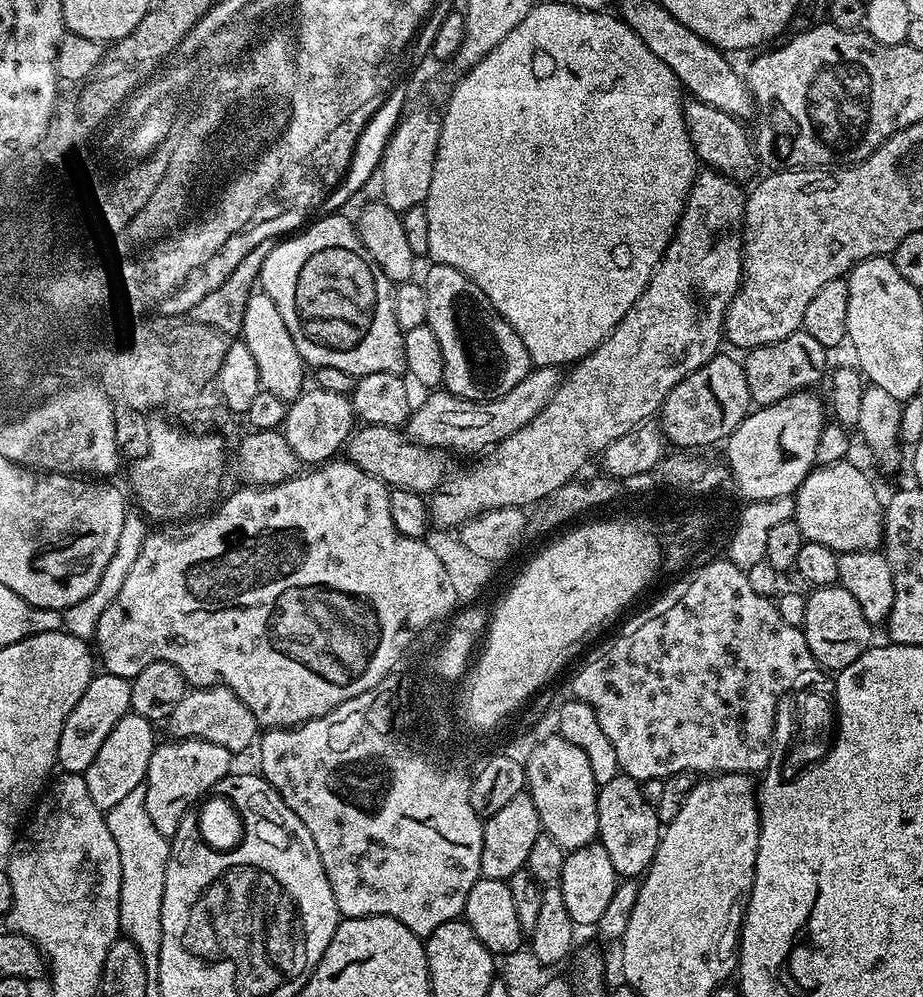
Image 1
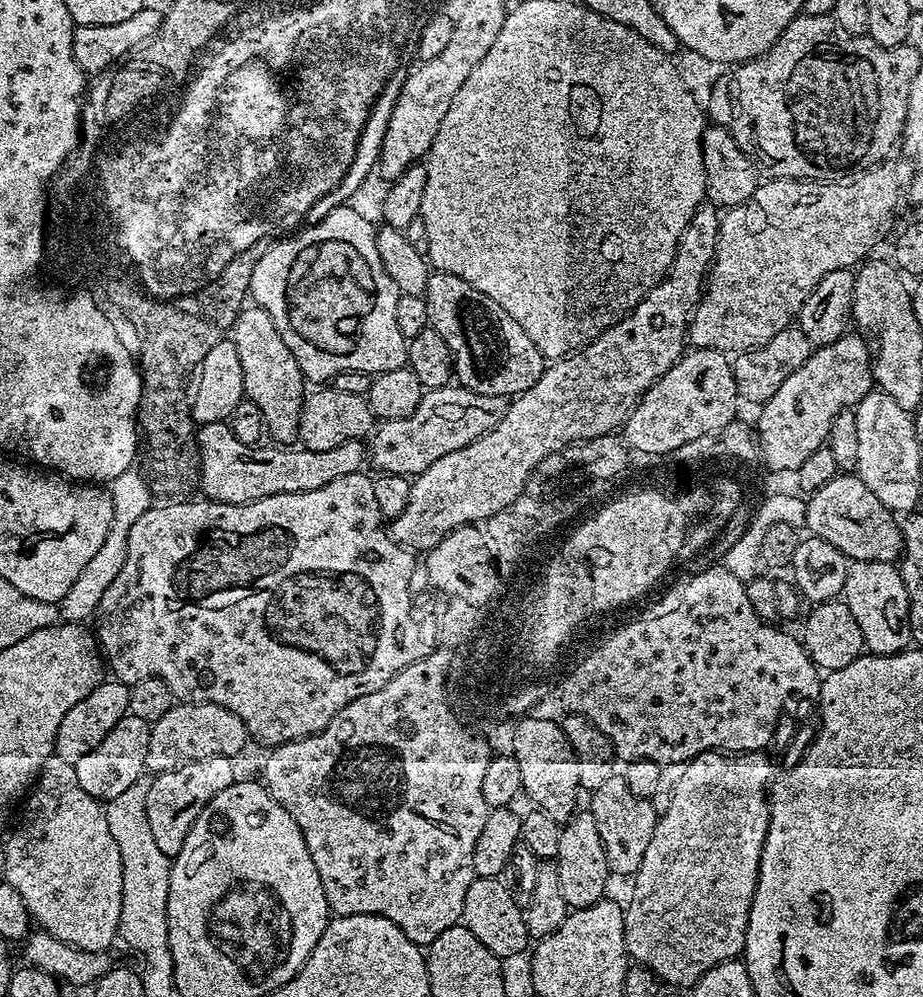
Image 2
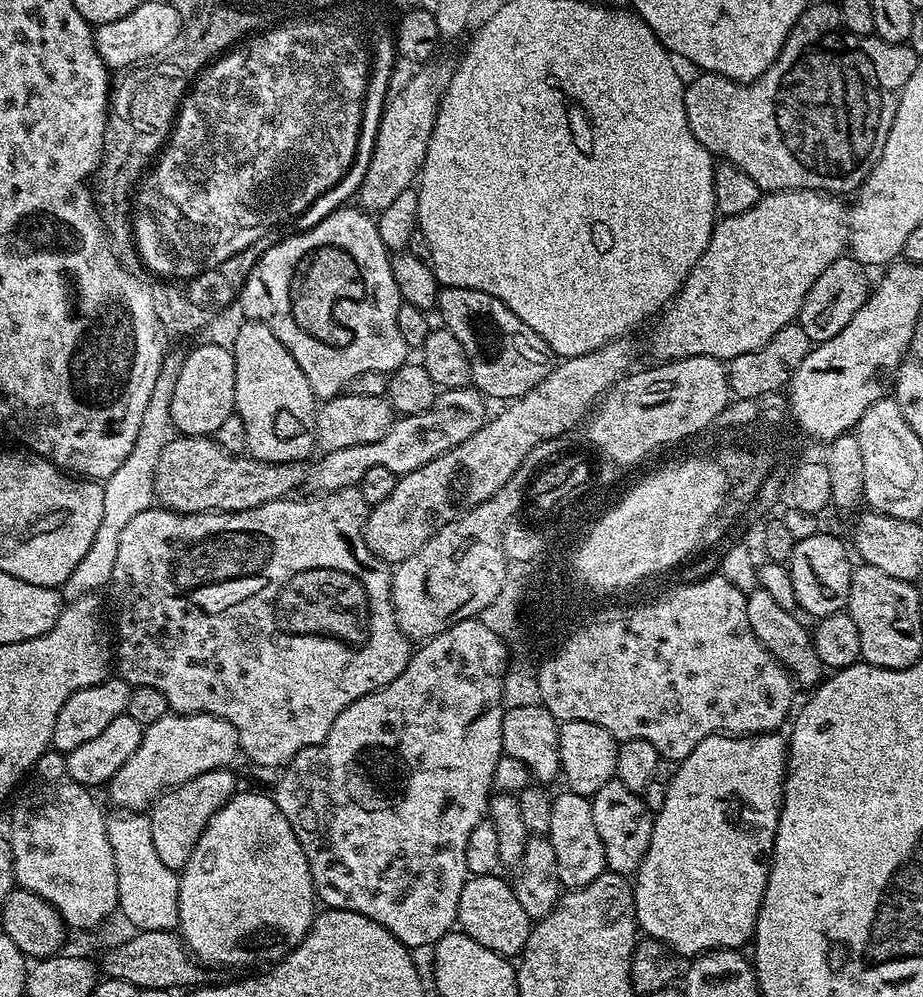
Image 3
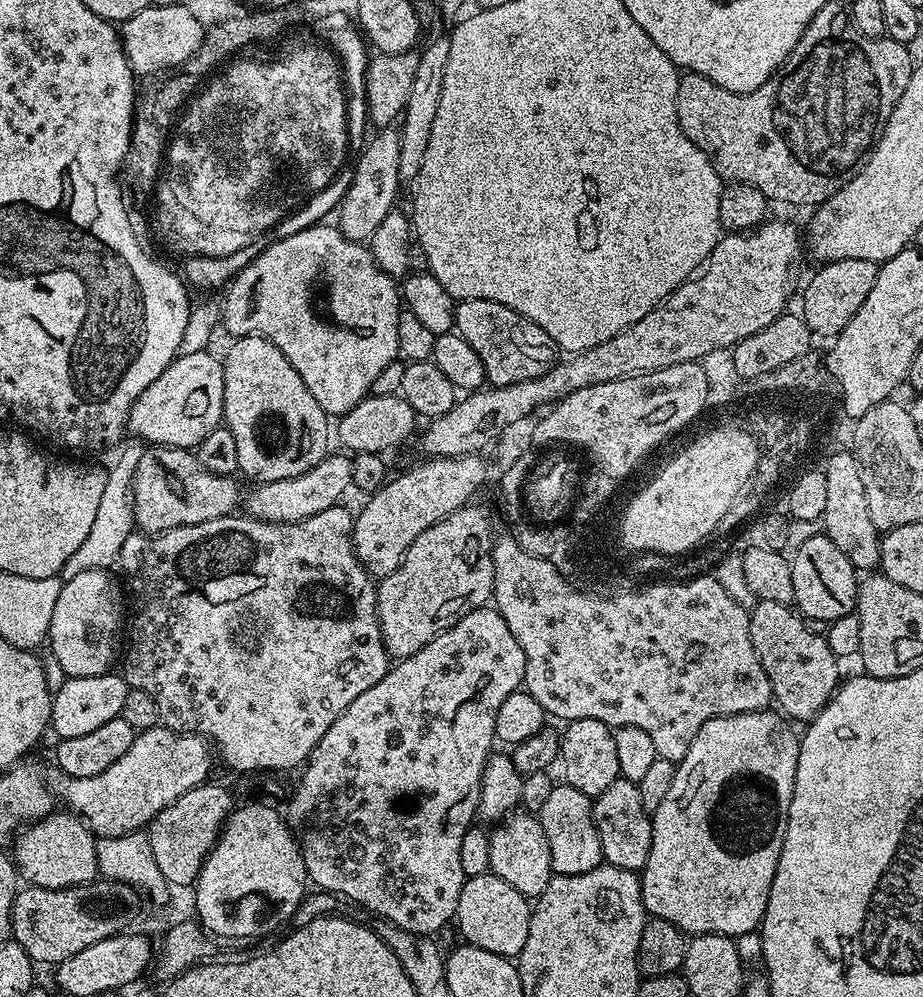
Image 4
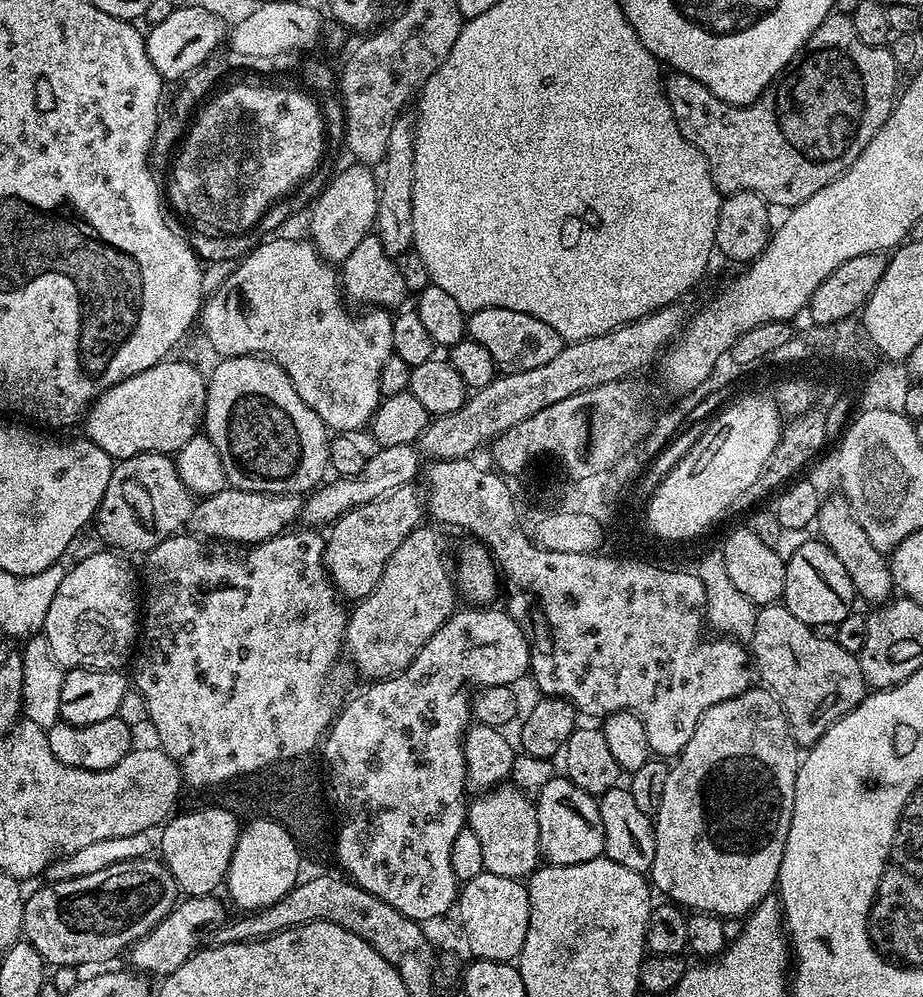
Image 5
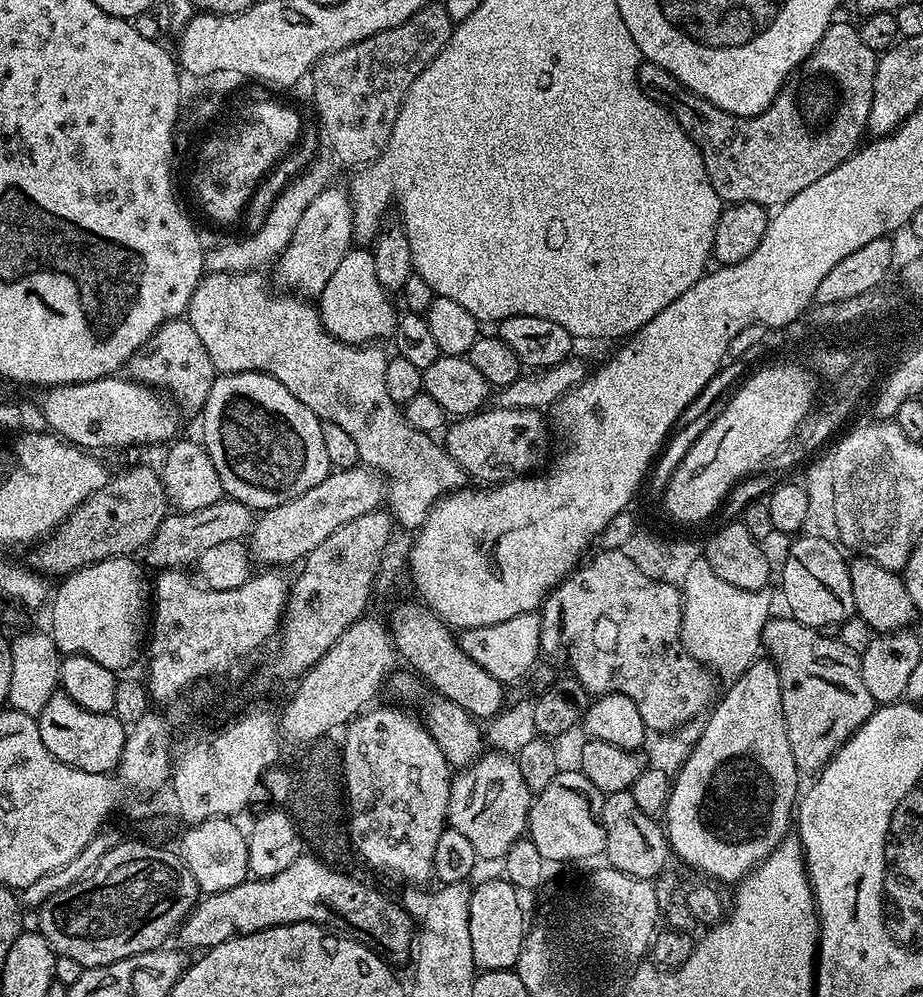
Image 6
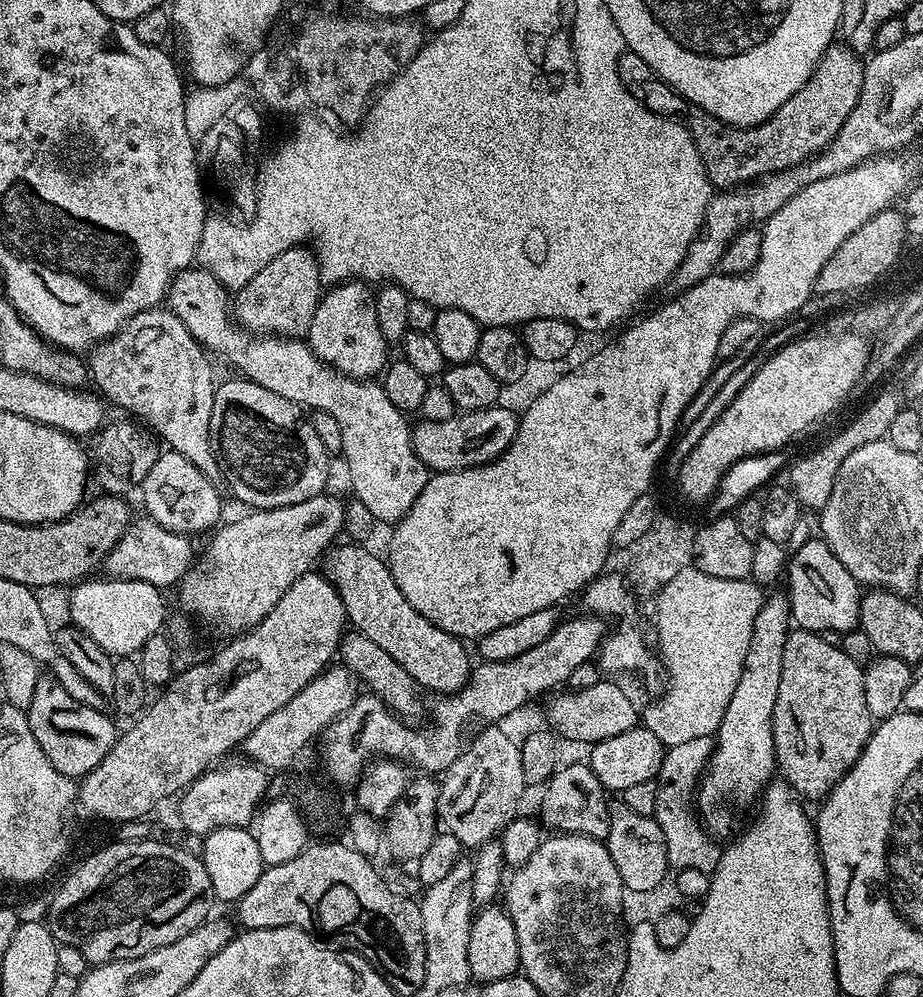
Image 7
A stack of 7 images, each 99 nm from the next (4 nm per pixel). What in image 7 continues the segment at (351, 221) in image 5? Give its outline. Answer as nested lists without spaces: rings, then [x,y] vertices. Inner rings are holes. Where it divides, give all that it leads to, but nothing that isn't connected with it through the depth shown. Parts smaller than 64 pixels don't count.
[[[297,246],[270,258],[246,286],[235,289],[234,316],[239,327],[249,332],[304,338],[310,330],[310,322],[314,322],[314,310],[321,295],[320,266],[315,251],[308,246]]]

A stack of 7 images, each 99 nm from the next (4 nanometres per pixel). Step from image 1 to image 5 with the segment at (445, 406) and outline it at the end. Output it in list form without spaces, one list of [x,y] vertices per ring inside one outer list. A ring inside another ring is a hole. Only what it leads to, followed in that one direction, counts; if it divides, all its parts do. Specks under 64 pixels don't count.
[[[229,486],[218,494],[203,497],[193,507],[187,527],[195,535],[212,542],[233,540],[236,544],[251,546],[281,535],[286,529],[295,525],[292,523],[298,520],[301,512],[302,500],[299,495],[291,496],[285,492],[247,492]]]

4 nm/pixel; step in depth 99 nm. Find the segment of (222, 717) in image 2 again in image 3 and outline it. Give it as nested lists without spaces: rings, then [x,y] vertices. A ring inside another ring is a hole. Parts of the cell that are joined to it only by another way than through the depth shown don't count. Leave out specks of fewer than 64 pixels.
[[[169,714],[145,727],[138,750],[126,758],[126,766],[108,781],[106,791],[117,809],[144,810],[165,790],[215,768],[228,768],[240,755],[238,734],[230,722],[210,714]]]

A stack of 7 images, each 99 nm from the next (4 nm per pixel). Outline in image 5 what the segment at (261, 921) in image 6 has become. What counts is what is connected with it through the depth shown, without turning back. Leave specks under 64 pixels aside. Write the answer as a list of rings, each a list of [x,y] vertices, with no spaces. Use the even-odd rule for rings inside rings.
[[[190,896],[181,899],[172,911],[166,914],[166,918],[162,918],[162,922],[154,926],[154,930],[147,932],[141,940],[132,945],[126,959],[132,963],[129,965],[135,971],[163,978],[178,970],[182,962],[186,962],[194,953],[200,951],[206,937],[224,924],[225,920],[223,906],[212,896]]]

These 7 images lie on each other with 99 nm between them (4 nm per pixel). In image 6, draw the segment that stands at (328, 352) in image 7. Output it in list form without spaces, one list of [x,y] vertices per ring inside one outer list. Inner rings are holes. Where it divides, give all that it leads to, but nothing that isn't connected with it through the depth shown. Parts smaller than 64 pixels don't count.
[[[348,251],[338,270],[334,270],[330,282],[326,282],[326,290],[322,290],[318,298],[318,311],[322,326],[334,338],[347,344],[368,346],[373,342],[384,342],[380,340],[387,336],[389,339],[395,333],[398,308],[396,312],[392,305],[393,297],[378,282],[371,251],[356,251]]]

